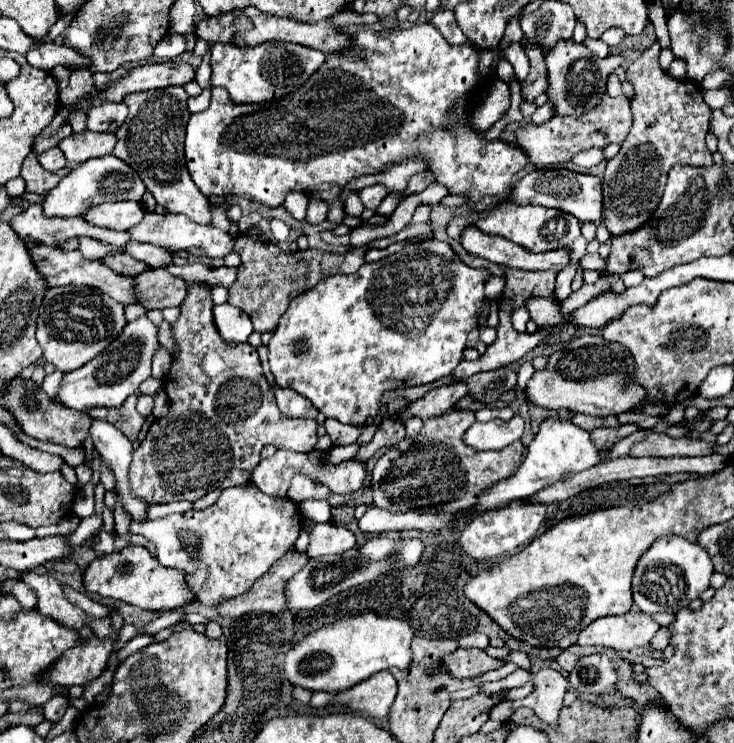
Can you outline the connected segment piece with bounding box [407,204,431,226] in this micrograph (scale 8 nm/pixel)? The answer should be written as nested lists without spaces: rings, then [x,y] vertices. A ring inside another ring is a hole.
[[[419,204],[415,214],[413,214],[413,220],[407,224],[407,226],[413,226],[413,224],[421,224],[421,222],[429,222],[429,214],[431,214],[431,206],[427,204]]]

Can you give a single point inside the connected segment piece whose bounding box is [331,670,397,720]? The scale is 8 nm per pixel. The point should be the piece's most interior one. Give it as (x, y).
(374, 697)

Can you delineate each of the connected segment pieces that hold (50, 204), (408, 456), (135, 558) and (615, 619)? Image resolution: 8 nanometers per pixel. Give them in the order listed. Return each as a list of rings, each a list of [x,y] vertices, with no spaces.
[[[113,154],[87,160],[79,164],[69,176],[65,176],[45,198],[43,212],[47,216],[81,216],[87,208],[101,204],[101,202],[119,202],[119,200],[133,200],[141,202],[145,194],[145,184],[137,176],[137,172],[127,166],[123,160],[115,158]]]
[[[453,410],[437,418],[425,420],[417,438],[405,436],[391,446],[371,472],[373,506],[389,512],[421,512],[421,514],[453,514],[467,506],[471,500],[491,484],[511,476],[523,458],[521,440],[497,452],[479,452],[463,444],[463,434],[475,422],[473,412]]]
[[[129,546],[123,548],[121,552],[95,558],[83,574],[83,584],[89,592],[97,592],[101,596],[109,596],[145,610],[159,610],[159,612],[181,608],[197,598],[191,586],[187,584],[185,572],[161,566],[159,560],[145,546]]]
[[[647,614],[605,616],[591,622],[577,638],[579,646],[607,646],[613,650],[631,650],[651,642],[659,624]]]

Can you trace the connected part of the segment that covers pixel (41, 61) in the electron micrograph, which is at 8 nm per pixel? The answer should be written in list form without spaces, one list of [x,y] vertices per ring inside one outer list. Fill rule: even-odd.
[[[37,42],[35,46],[29,48],[29,52],[25,56],[31,66],[43,68],[43,70],[51,70],[57,64],[63,64],[69,68],[85,68],[87,66],[87,58],[73,52],[73,48],[57,46],[53,42]]]

